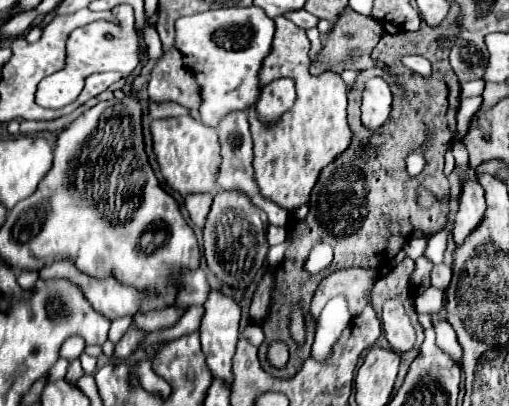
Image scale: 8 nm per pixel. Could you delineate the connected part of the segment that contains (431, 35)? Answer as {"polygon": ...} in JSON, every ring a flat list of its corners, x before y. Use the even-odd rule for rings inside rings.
{"polygon":[[441,24,437,28,421,26,417,32,385,32,379,40,377,48,373,50,375,60,383,60,389,66,389,72,373,68,359,74,359,78,373,78,383,76,393,92,393,112,391,118,375,132,371,132,371,140,367,144,351,144,341,156,337,156,319,176,313,192,311,204,313,210,305,222,297,222,293,226,293,244,287,248,283,264,279,266,277,284,273,290,273,306,271,314,263,324,265,342,259,348,261,366,279,378,291,378,299,366,309,358,309,350,313,344,313,330,315,326,305,326,305,342,297,344,289,332,289,312,291,308,301,302,305,314,309,310,309,302,313,292,327,270,309,274,305,270,305,260,311,248,319,242,327,242,333,252,335,260,329,270,337,270,341,266,361,266,361,268,377,268,383,260,393,258,399,248,405,246,413,230,443,230,447,220,447,198,449,198,449,182,443,176,443,158,449,150,455,130,457,130,457,110,459,110,459,94,461,86,447,64,449,50,441,50,437,46,437,38,441,34,449,34,449,24],[405,54,421,54,431,62,431,76,423,78,421,74,411,72,401,64,401,56],[433,134,433,142,425,146,425,136],[417,148,425,150,425,168,419,176,411,178,405,168,405,156],[417,186,425,186,433,192,435,198,443,198,445,204,441,206,435,202,431,208,417,206],[273,342,283,342,289,348,289,362,285,368,273,368,267,360,267,350]]}

